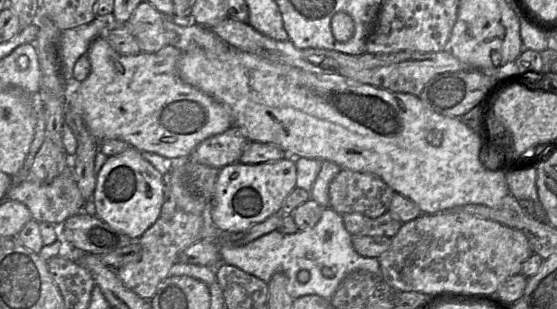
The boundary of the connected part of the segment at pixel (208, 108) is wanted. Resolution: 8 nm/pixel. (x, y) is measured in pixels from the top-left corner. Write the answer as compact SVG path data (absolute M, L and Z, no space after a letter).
M98 37L86 54L91 66L90 74L69 93L69 106L82 117L88 131L98 142L117 139L140 152L152 152L168 158L189 157L203 140L232 127L233 119L225 105L181 79L178 62L182 53L177 47L167 45L155 53L121 55L105 38Z

